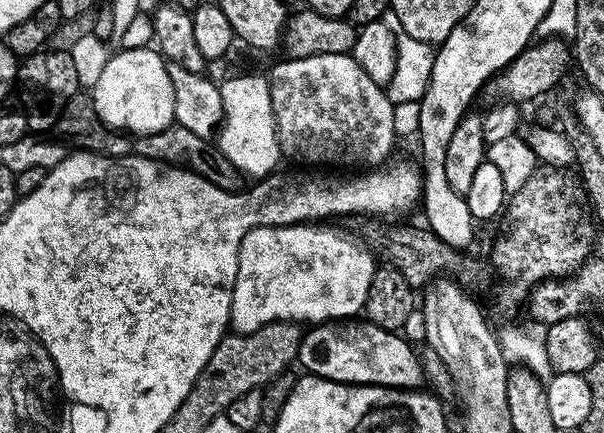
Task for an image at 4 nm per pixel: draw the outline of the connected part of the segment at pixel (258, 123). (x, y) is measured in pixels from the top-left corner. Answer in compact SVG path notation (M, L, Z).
M237 75L220 84L223 115L215 135L215 146L234 172L246 171L252 177L264 177L283 159L281 145L277 141L277 126L271 105L269 81L262 75Z

